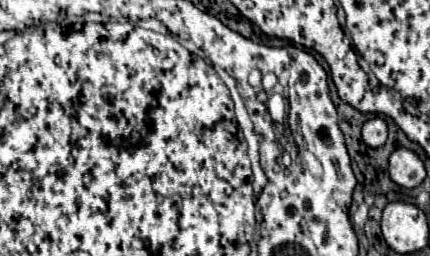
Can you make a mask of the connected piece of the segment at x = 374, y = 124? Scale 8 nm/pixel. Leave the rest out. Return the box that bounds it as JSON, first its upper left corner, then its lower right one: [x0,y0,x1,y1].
[362,118,386,148]

